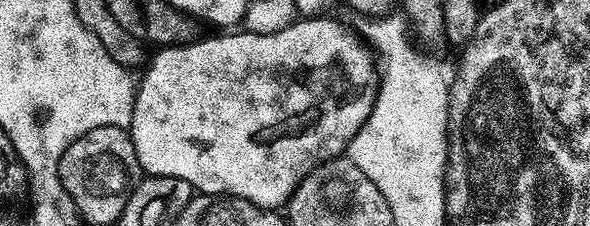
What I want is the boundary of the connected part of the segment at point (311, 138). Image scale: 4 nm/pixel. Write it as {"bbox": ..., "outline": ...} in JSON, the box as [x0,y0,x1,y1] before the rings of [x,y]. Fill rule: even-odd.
{"bbox":[131,18,377,210],"outline":[[[299,18],[279,33],[255,34],[246,30],[235,30],[230,34],[215,34],[208,40],[196,38],[190,44],[173,44],[163,46],[159,52],[150,57],[141,79],[135,90],[135,105],[131,119],[131,141],[139,159],[140,169],[147,176],[168,176],[169,178],[185,178],[196,193],[209,196],[239,196],[256,204],[258,208],[279,210],[286,205],[295,193],[295,188],[314,170],[318,164],[342,156],[354,135],[361,130],[362,124],[370,116],[377,89],[377,64],[372,51],[358,35],[355,36],[343,24],[325,18]],[[343,80],[351,87],[347,100],[343,100]]]}

